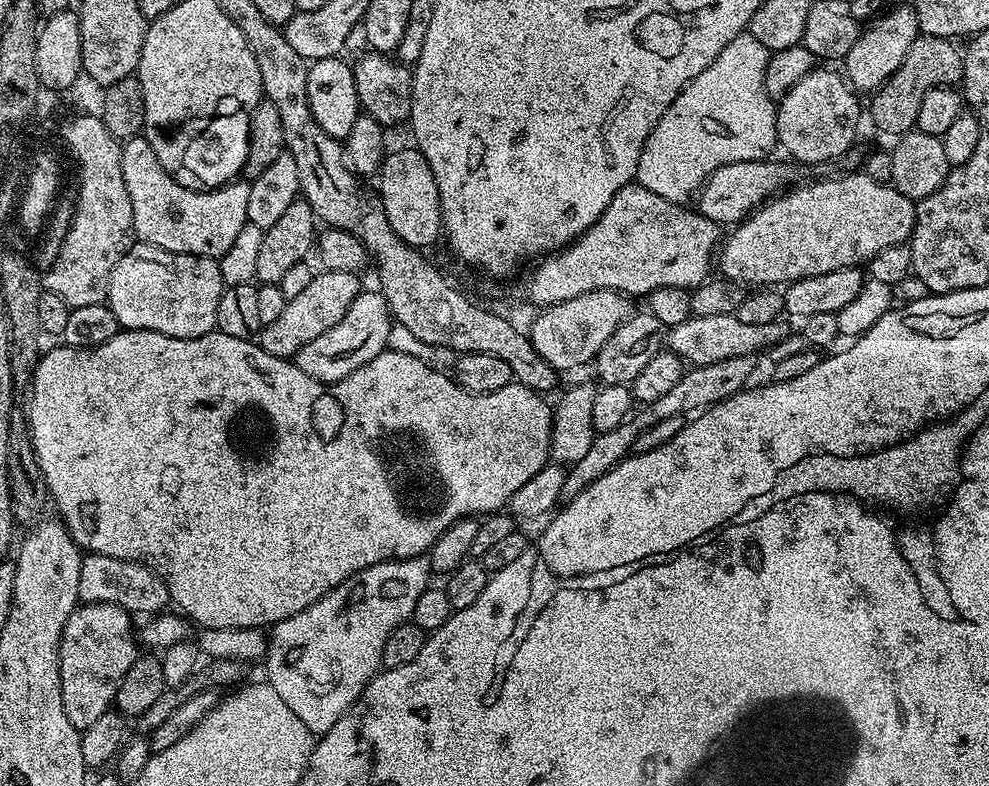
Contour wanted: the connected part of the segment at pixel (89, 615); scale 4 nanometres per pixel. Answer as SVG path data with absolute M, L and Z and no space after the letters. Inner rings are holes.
M81 603L70 614L66 626L62 630L60 643L60 677L62 678L62 707L66 709L66 718L70 718L70 726L81 730L88 728L102 714L113 707L118 688L122 684L131 664L138 655L138 636L132 632L133 617L125 608L113 604Z

